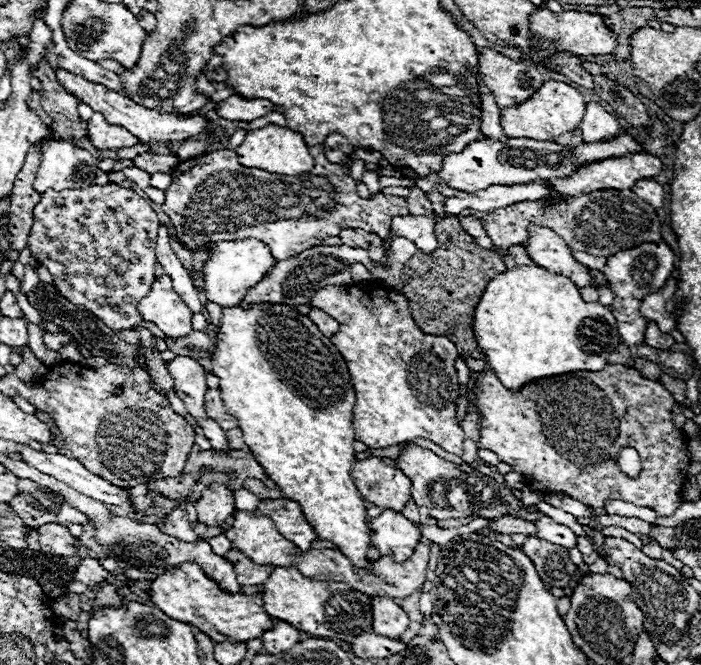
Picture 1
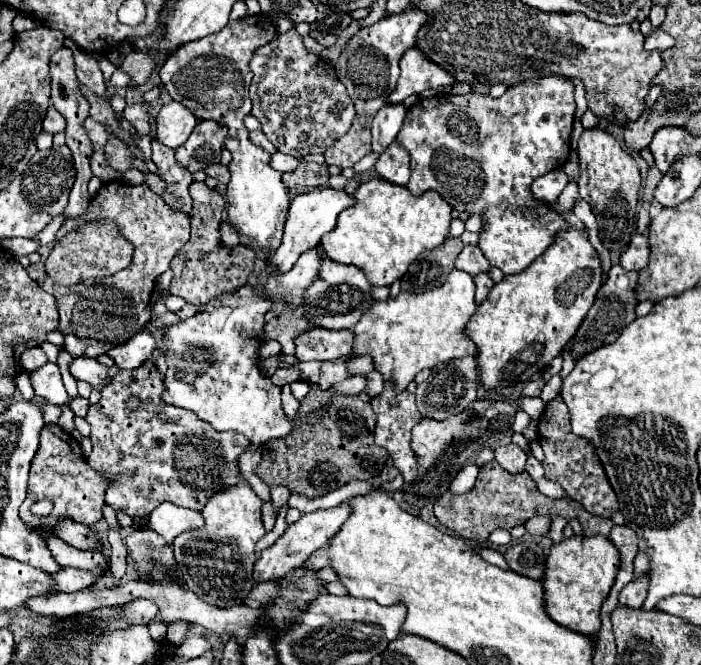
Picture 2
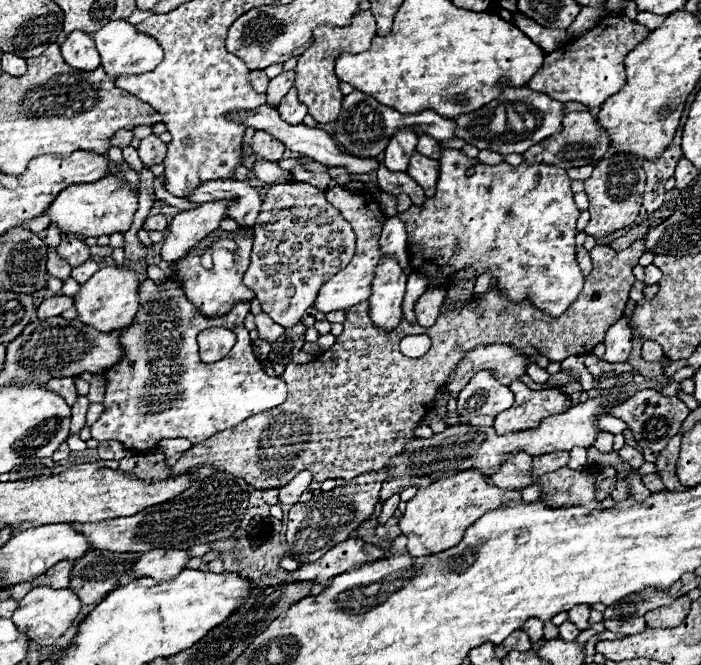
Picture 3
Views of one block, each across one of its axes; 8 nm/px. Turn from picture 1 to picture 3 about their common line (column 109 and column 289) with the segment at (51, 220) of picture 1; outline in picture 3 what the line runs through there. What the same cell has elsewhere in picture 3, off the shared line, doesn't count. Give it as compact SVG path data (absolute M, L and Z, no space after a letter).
M274 184L264 200L254 226L254 248L244 284L256 292L264 312L280 326L294 326L314 304L318 290L342 270L354 254L354 232L340 212L318 188L296 184Z

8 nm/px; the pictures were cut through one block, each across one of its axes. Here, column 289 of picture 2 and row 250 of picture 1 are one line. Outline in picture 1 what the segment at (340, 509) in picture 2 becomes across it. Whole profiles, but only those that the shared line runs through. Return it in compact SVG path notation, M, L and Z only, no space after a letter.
M530 226L530 242L526 242L524 248L538 266L550 272L566 274L566 278L570 278L578 288L596 286L592 282L588 266L576 262L568 244L562 238L558 238L558 234L554 234L552 230L542 226Z

